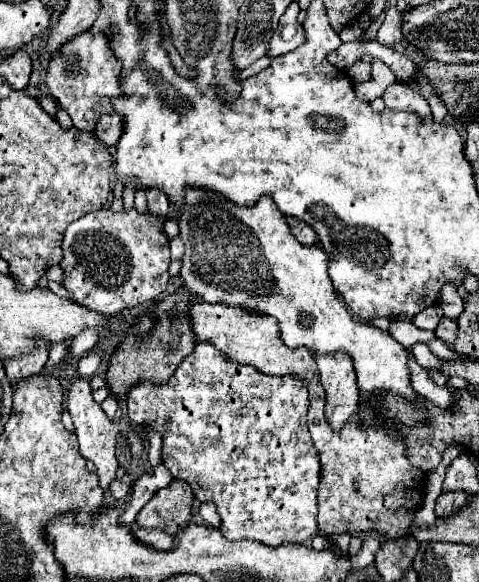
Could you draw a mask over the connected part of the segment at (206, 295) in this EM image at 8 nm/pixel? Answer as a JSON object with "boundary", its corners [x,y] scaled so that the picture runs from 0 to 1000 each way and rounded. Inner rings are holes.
{"boundary":[[[388,325],[388,352],[376,369],[376,407],[388,421],[380,445],[380,493],[430,521],[459,521],[484,527],[509,527],[568,541],[580,552],[580,569],[597,596],[643,600],[647,607],[701,607],[714,603],[739,620],[743,658],[752,675],[772,679],[781,672],[806,672],[843,682],[852,692],[881,689],[856,658],[856,607],[814,572],[747,552],[722,524],[701,510],[697,490],[685,476],[685,442],[664,424],[630,424],[605,400],[593,369],[576,359],[568,338],[547,338],[530,359],[484,352],[476,342],[447,328]]]}

